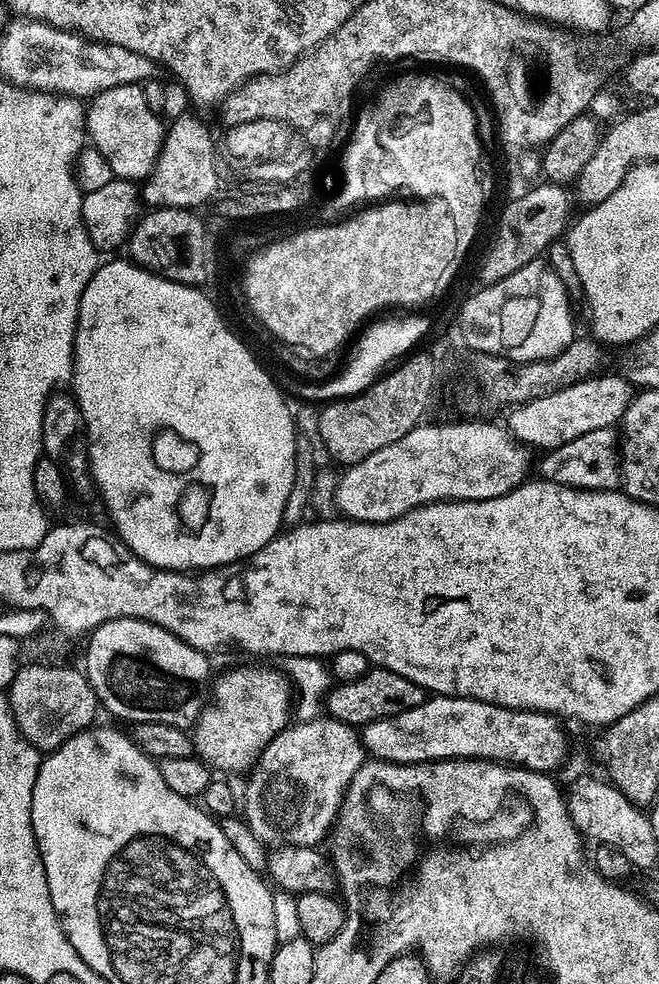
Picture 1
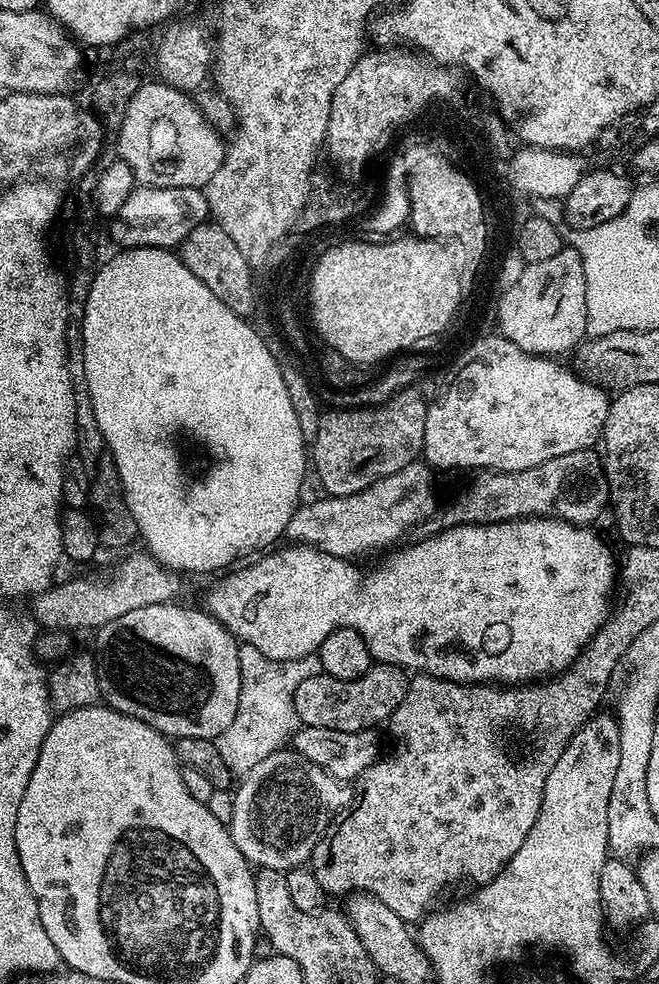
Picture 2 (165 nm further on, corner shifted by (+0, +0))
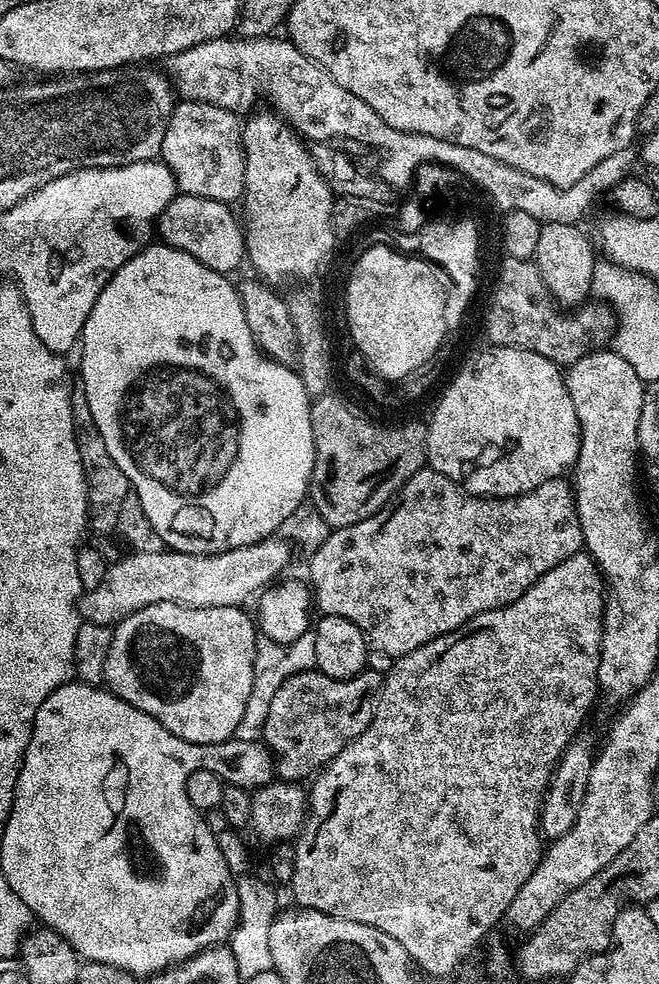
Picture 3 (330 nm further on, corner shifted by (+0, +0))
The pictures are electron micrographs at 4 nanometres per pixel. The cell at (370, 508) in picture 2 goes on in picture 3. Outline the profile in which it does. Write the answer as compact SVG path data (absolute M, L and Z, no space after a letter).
M269 538L250 546L216 552L213 556L171 550L154 554L132 552L125 560L113 563L98 586L81 595L80 615L89 624L115 626L130 614L158 602L174 602L191 608L234 608L250 599L252 592L254 596L269 587L281 575L279 572L288 564L288 548L289 541Z

